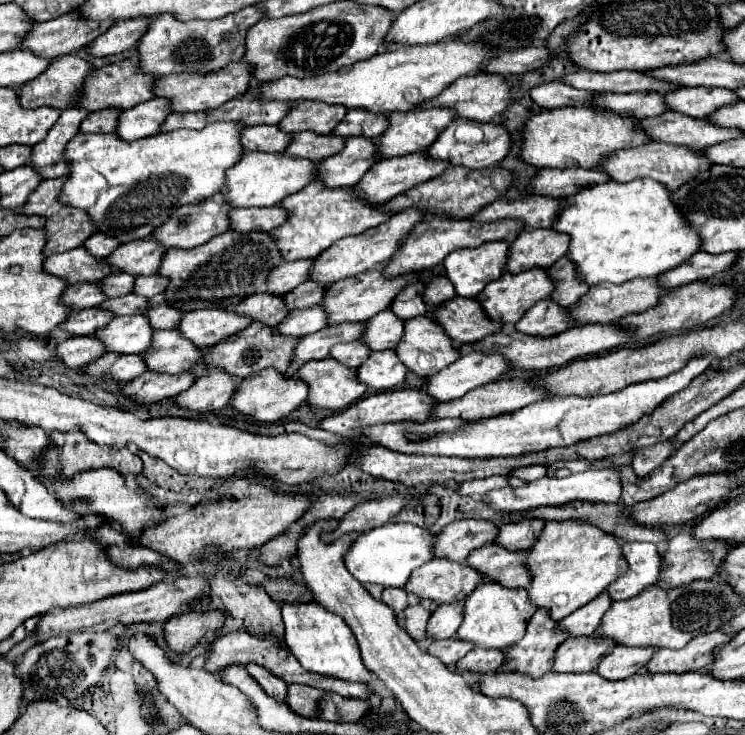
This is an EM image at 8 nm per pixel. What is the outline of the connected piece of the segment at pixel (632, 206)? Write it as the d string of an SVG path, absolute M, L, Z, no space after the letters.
M635 178L625 184L603 182L579 190L577 194L565 196L561 210L553 220L553 230L569 234L571 244L567 256L577 266L579 278L589 286L597 286L601 282L621 284L633 278L657 276L685 262L685 258L695 254L701 244L693 226L689 226L679 214L679 210L675 208L671 200L671 192L649 178Z

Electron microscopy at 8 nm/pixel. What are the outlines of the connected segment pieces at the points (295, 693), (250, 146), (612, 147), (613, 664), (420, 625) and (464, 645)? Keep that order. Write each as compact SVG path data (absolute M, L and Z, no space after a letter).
M289 686L289 696L287 696L287 704L289 708L303 716L303 718L319 718L319 700L325 696L323 690L317 688L309 688L309 686Z
M249 126L241 134L241 146L247 152L261 150L261 152L283 152L291 142L291 134L281 132L277 126Z
M589 106L543 110L525 122L521 136L521 160L535 168L597 168L607 154L649 142L649 138L637 128L635 118L601 110L597 112Z
M615 646L597 666L597 674L609 680L621 680L627 676L637 674L647 660L653 656L653 648L629 648L629 646Z
M413 604L397 614L397 622L405 630L409 630L409 636L413 636L413 640L419 642L419 640L425 640L425 626L429 616L431 616L429 610L425 610L421 604Z
M449 638L449 640L439 640L439 642L425 642L423 650L427 654L437 656L445 666L453 666L459 658L463 658L469 650L473 648L473 644L469 646L469 642L461 642L459 638Z

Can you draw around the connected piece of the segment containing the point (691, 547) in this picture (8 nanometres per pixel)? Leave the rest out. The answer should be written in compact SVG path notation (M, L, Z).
M689 530L677 534L669 544L663 554L663 566L661 566L661 578L657 580L657 586L671 590L695 580L707 580L713 574L719 572L721 562L725 560L729 548L723 542L697 542Z

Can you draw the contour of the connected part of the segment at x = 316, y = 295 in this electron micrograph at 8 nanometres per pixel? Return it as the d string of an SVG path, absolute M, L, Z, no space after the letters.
M303 282L301 286L293 288L289 294L283 296L283 302L287 306L287 310L297 310L297 308L311 308L315 304L321 302L325 290L321 286L317 286L317 282Z

